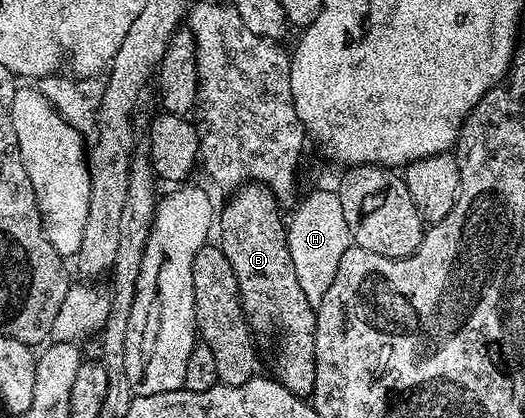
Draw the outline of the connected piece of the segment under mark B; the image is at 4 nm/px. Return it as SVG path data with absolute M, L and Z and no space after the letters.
M241 184L231 193L232 196L218 212L218 243L222 254L230 262L234 270L234 278L238 278L240 305L249 325L257 333L272 332L276 328L276 357L272 360L274 379L295 396L311 397L314 390L314 338L316 337L316 310L306 300L298 277L294 274L293 259L287 245L288 230L285 217L280 217L281 203L272 191L264 184Z

